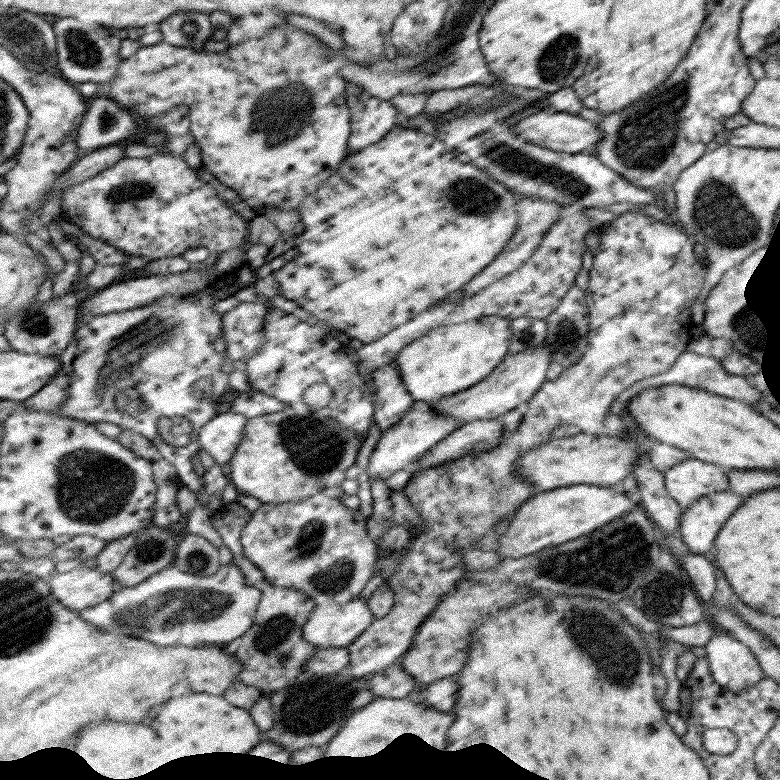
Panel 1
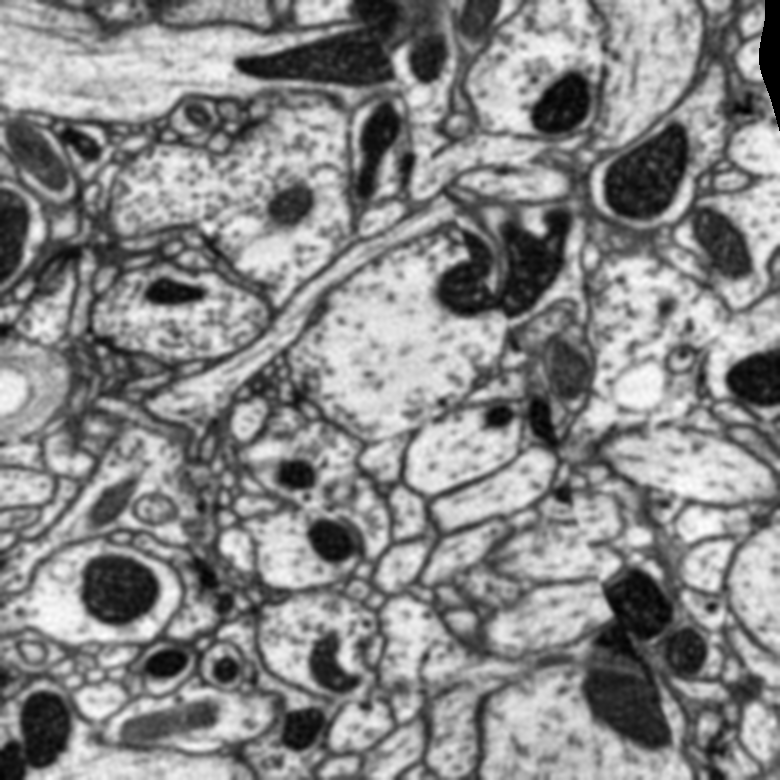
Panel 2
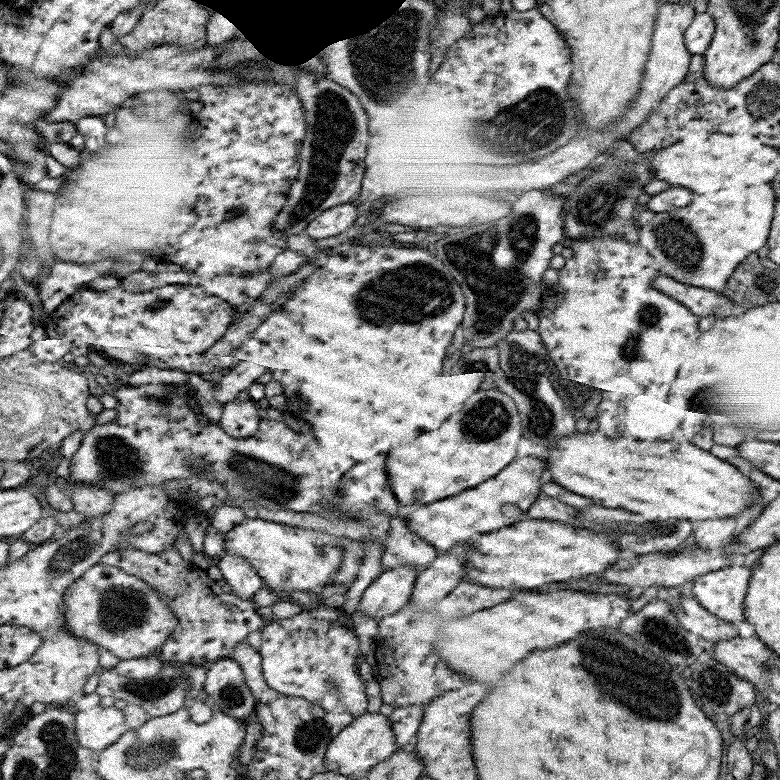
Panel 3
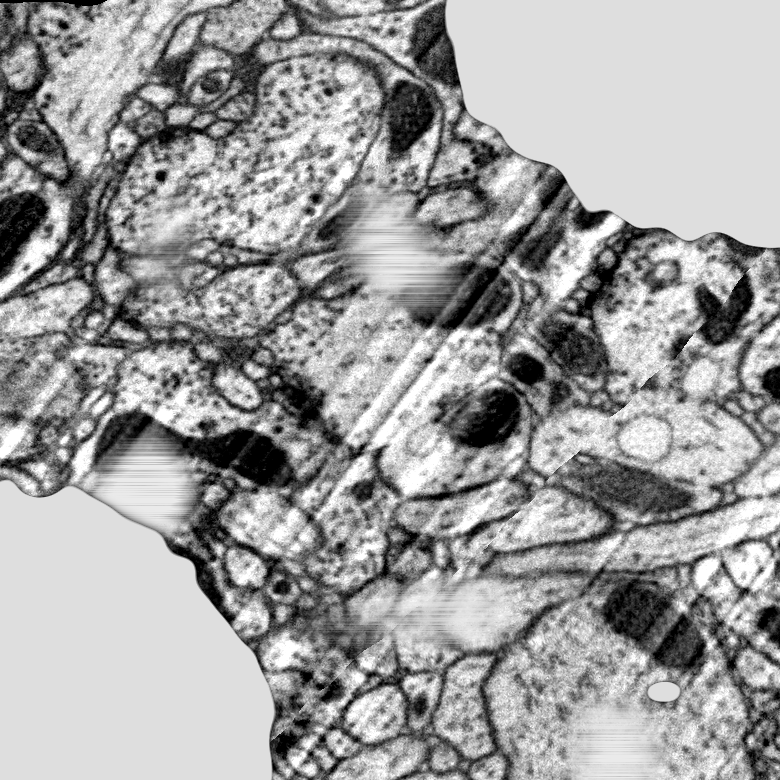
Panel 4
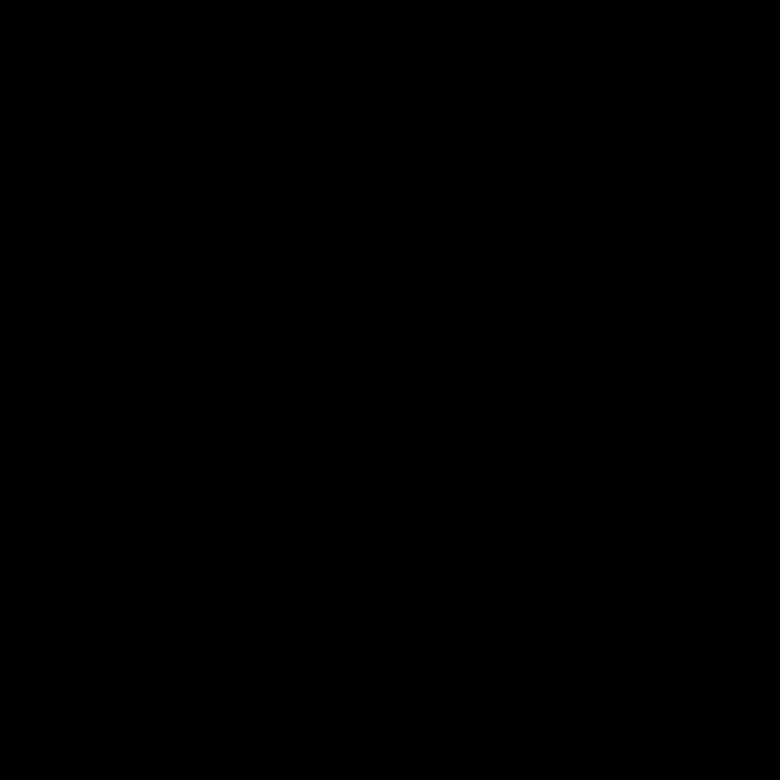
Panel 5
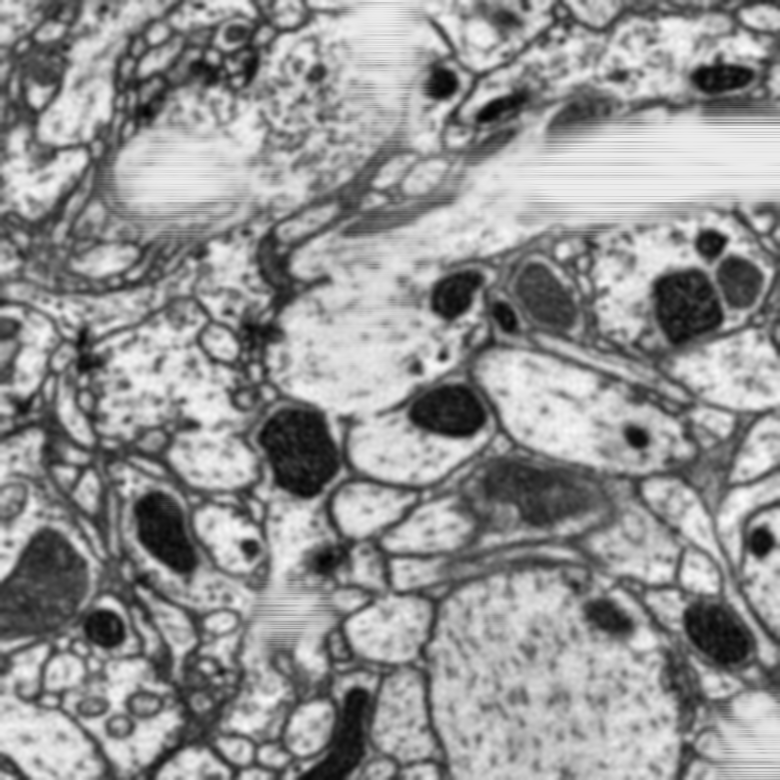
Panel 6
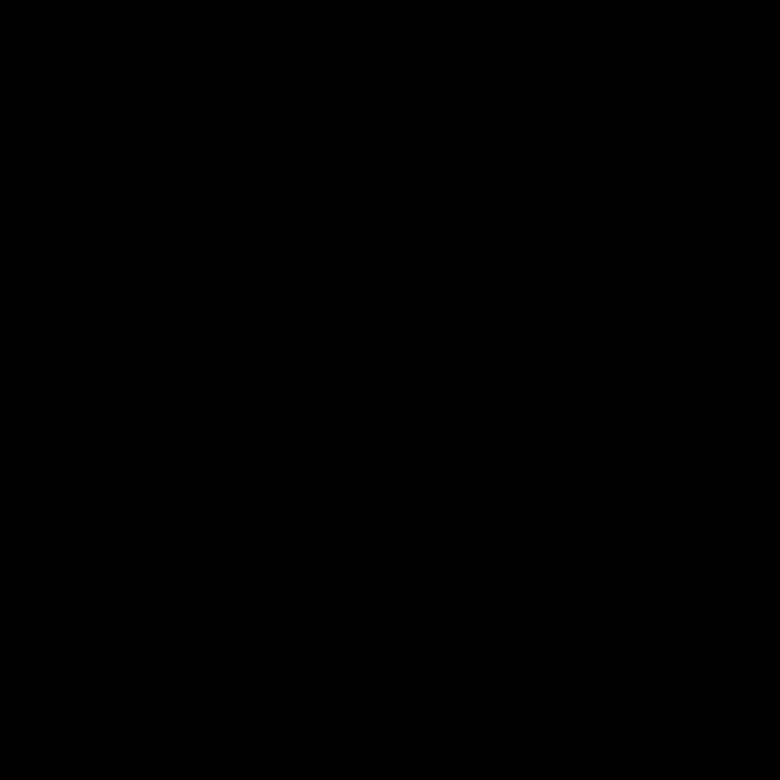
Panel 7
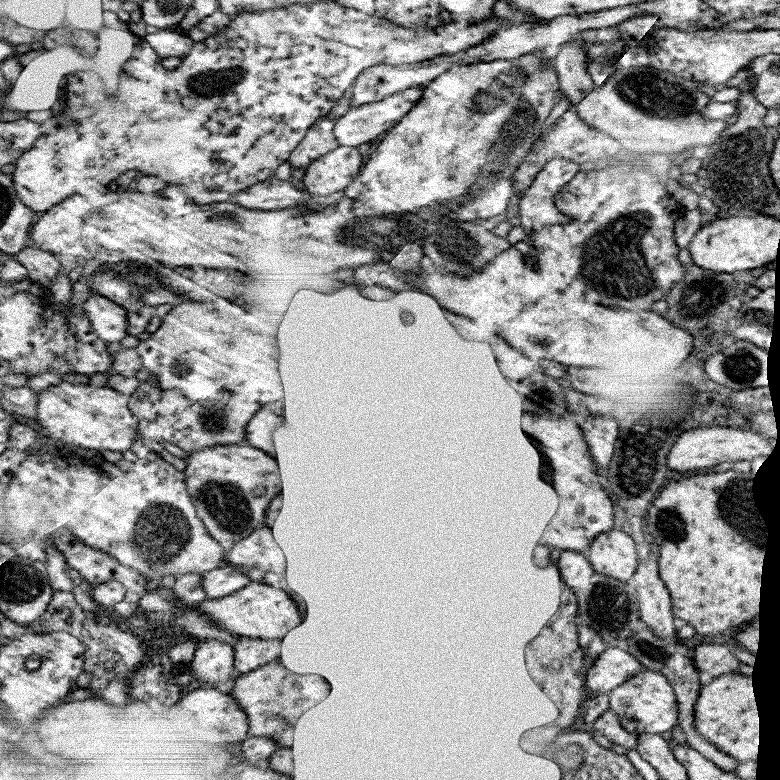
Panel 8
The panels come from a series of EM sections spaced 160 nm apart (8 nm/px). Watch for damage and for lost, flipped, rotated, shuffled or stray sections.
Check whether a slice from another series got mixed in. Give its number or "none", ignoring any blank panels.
none

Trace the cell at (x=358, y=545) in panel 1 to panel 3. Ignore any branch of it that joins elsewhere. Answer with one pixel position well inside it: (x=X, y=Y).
(x=314, y=655)

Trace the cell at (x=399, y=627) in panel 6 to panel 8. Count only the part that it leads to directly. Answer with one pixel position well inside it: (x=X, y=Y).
(x=261, y=611)

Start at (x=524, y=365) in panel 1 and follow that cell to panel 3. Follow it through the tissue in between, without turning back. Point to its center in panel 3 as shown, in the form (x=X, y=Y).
(x=450, y=523)

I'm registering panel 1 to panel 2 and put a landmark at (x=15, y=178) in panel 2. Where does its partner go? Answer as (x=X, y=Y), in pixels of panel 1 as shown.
(x=3, y=69)

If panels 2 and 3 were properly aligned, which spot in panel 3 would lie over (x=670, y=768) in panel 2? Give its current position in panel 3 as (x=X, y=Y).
(x=687, y=762)

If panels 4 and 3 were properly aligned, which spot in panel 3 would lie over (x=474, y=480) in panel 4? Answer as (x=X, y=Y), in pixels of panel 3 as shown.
(x=461, y=491)

